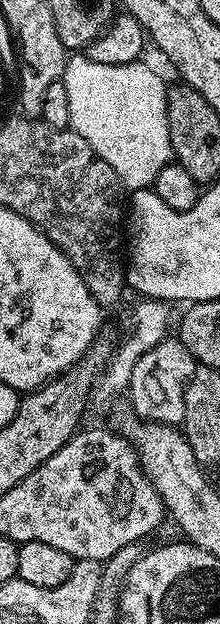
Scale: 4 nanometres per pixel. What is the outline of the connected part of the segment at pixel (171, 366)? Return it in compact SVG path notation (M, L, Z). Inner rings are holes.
M166 337L158 345L142 353L142 357L138 357L138 365L134 365L134 373L126 390L126 397L129 397L133 409L136 410L133 411L135 418L150 423L183 424L186 385L197 366L186 345L182 345L176 337Z

